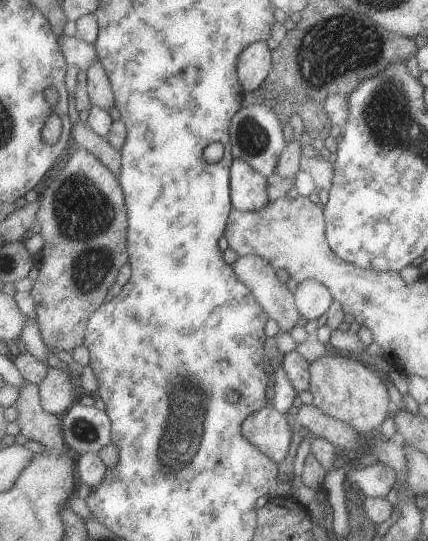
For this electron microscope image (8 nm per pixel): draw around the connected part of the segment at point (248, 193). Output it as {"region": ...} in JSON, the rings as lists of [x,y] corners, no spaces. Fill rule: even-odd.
{"region":[[[233,158],[229,173],[231,202],[240,211],[254,211],[268,205],[267,178],[249,163]]]}

